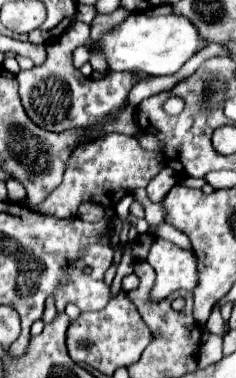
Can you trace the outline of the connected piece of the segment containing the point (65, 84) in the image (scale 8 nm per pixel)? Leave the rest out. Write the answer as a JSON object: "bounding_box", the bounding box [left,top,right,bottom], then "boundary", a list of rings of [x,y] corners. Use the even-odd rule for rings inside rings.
{"bounding_box":[18,22,138,136],"boundary":[[[74,22],[68,28],[68,32],[64,32],[58,40],[50,42],[46,46],[48,48],[46,62],[42,66],[18,74],[22,106],[32,122],[52,132],[64,132],[70,128],[94,128],[102,124],[110,112],[118,110],[118,120],[114,124],[106,124],[106,132],[122,132],[134,136],[138,132],[134,110],[122,106],[126,104],[124,100],[128,98],[128,92],[138,82],[138,76],[134,72],[110,72],[108,76],[100,78],[82,76],[80,70],[72,66],[72,50],[76,46],[90,43],[92,43],[90,26],[84,22]]]}

